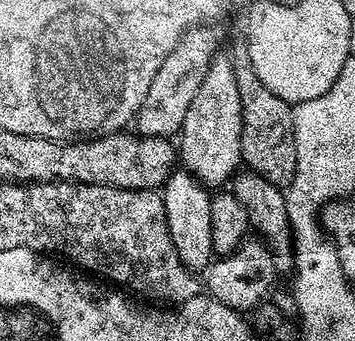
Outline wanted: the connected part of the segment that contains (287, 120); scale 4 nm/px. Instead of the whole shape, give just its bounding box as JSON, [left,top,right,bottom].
[235,63,296,186]

